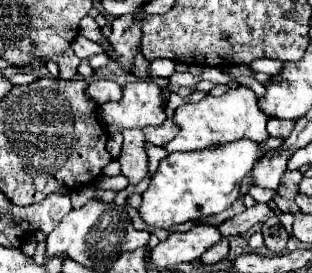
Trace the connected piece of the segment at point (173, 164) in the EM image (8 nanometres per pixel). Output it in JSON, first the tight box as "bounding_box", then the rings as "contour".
{"bounding_box":[140,140,278,228],"contour":[[[234,140],[232,144],[220,144],[220,148],[168,154],[152,176],[148,190],[142,194],[140,216],[148,226],[170,228],[200,216],[220,214],[238,200],[240,184],[244,176],[252,172],[254,164],[276,152],[278,150],[262,152],[262,144],[252,144],[252,140]]]}

